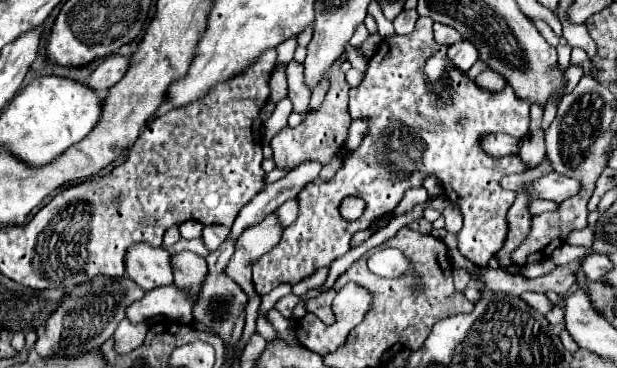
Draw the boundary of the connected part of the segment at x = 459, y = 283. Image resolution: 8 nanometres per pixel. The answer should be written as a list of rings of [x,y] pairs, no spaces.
[[[455,268],[453,271],[453,279],[455,289],[459,292],[463,292],[468,285],[468,282],[471,280],[469,274],[461,268]]]

